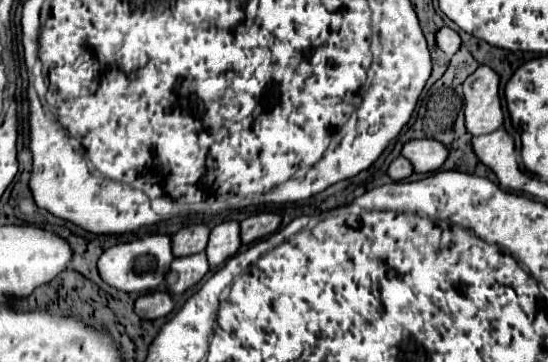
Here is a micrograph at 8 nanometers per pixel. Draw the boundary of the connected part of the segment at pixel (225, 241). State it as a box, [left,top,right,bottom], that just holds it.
[205,221,241,267]

